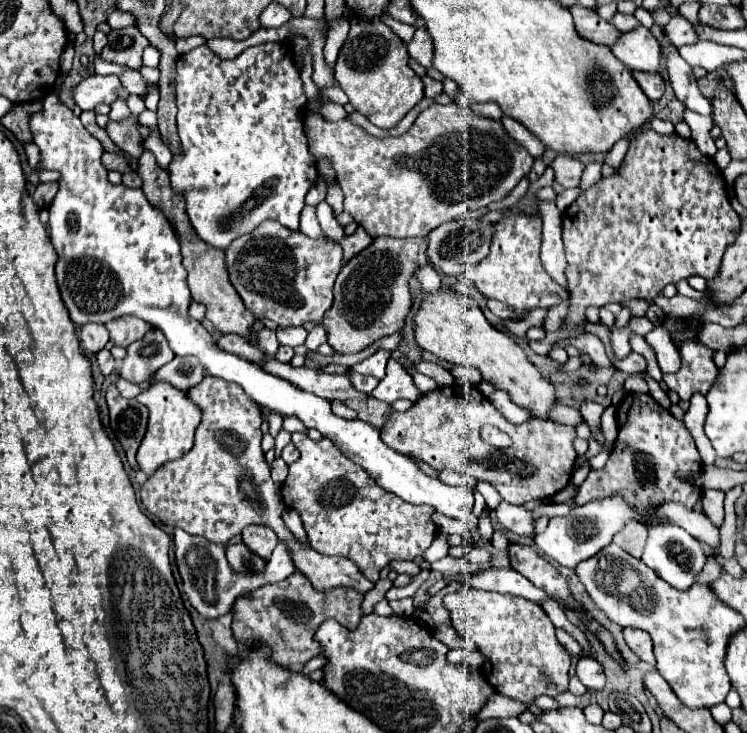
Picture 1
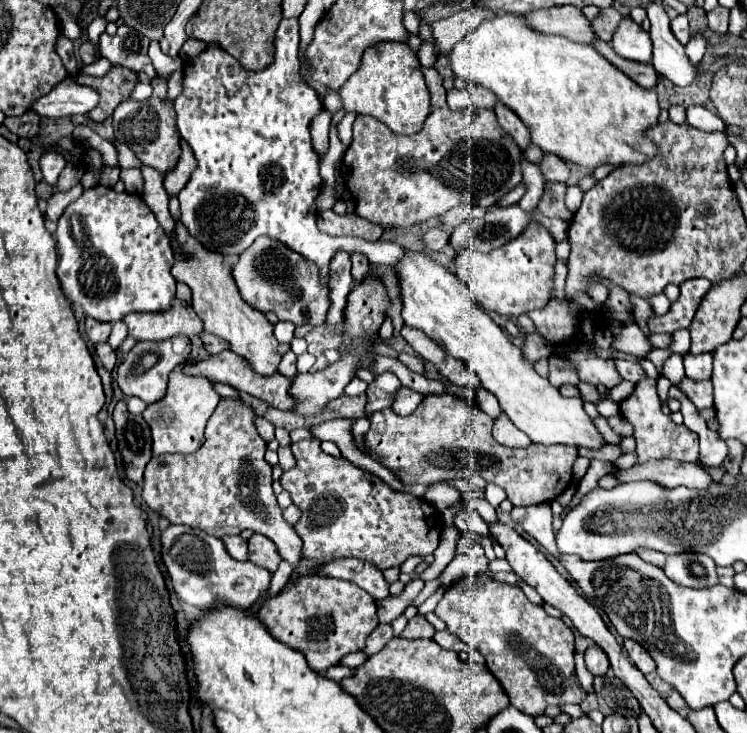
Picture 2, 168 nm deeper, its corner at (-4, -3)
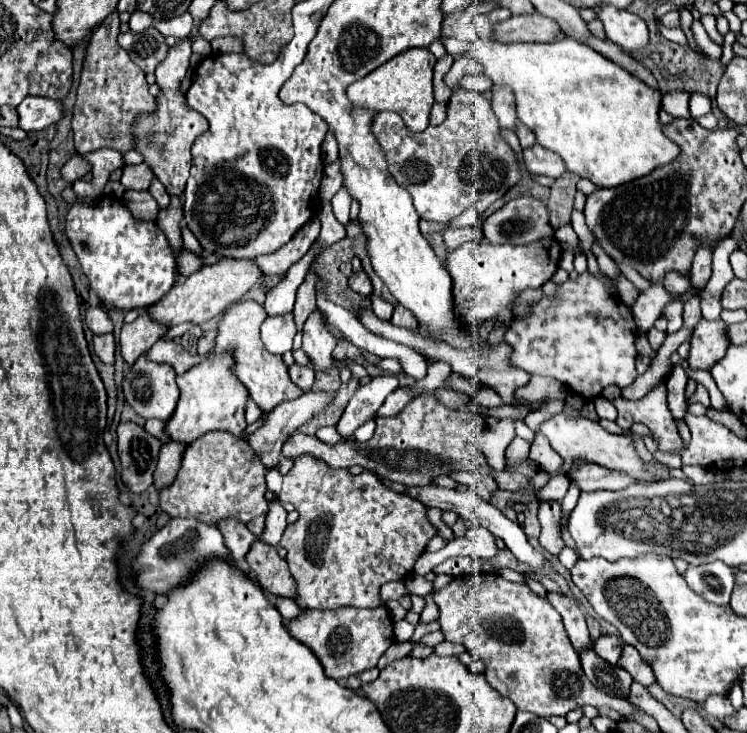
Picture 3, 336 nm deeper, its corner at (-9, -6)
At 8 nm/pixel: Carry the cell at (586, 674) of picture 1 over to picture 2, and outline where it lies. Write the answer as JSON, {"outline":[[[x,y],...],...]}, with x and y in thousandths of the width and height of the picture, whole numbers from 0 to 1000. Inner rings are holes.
{"outline":[[[790,881],[782,889],[782,895],[784,895],[784,909],[795,922],[809,922],[814,917],[814,911],[817,911],[814,895],[803,881]]]}

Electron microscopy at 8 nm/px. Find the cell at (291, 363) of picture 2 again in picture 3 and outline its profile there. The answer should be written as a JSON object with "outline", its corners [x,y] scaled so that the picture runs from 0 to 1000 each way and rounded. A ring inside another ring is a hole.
{"outline":[[[392,498],[387,503],[387,512],[392,517],[395,525],[400,525],[406,533],[414,533],[416,525],[419,525],[419,501],[400,501],[400,498]]]}

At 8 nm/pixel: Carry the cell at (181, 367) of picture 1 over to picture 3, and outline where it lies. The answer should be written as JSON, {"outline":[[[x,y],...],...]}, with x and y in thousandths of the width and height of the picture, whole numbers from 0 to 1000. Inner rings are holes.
{"outline":[[[331,544],[328,550],[328,569],[331,569],[331,577],[341,577],[344,572],[349,572],[352,561],[344,555],[344,550],[339,550],[339,544]]]}

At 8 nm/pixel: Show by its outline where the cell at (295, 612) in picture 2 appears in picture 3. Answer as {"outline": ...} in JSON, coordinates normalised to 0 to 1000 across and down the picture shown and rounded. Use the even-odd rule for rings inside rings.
{"outline":[[[467,825],[432,834],[408,831],[400,842],[384,847],[382,855],[398,874],[411,880],[424,894],[435,921],[448,929],[459,929],[467,921],[499,913],[526,874],[526,844],[515,825],[499,831],[478,831]]]}

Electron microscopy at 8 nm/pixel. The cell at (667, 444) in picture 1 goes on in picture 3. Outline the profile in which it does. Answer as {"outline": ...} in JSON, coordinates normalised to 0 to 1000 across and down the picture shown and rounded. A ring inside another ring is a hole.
{"outline":[[[890,523],[877,525],[861,544],[855,547],[839,547],[834,542],[823,544],[821,553],[829,561],[826,578],[834,587],[841,587],[850,577],[863,577],[869,588],[874,591],[874,599],[880,604],[880,615],[885,618],[917,618],[917,604],[912,593],[906,591],[906,583],[901,577],[901,566],[893,555],[893,531]]]}

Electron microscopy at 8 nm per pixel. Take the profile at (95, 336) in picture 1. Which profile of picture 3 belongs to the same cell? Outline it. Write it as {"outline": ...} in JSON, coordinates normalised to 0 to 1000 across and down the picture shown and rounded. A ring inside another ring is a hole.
{"outline":[[[119,419],[114,427],[114,443],[127,454],[127,457],[141,457],[151,454],[151,441],[146,430],[135,419]]]}

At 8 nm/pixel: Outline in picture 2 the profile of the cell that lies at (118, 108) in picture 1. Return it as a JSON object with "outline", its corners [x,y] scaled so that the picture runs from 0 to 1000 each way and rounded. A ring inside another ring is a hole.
{"outline":[[[138,23],[127,25],[116,38],[116,49],[123,60],[131,61],[134,48],[141,42],[145,29]]]}

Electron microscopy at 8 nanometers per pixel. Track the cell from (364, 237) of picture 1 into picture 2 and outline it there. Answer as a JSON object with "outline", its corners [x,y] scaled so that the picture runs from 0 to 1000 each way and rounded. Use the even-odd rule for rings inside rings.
{"outline":[[[471,347],[469,352],[471,352],[471,377],[474,377],[474,385],[479,387],[493,374],[495,357],[493,357],[493,352],[487,347]]]}

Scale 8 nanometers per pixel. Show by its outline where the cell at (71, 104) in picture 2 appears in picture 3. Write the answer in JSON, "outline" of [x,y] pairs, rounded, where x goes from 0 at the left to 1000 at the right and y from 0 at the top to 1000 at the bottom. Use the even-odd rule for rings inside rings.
{"outline":[[[33,132],[23,146],[25,154],[25,173],[33,179],[52,179],[60,176],[87,157],[87,146],[82,138],[60,135],[60,132]]]}

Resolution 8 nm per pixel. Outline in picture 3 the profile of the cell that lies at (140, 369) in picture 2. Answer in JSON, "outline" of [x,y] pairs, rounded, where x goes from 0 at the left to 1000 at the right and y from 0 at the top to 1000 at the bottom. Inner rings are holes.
{"outline":[[[197,482],[186,484],[186,490],[173,501],[173,506],[165,514],[165,536],[170,550],[194,572],[210,569],[216,574],[224,574],[226,566],[234,558],[240,531],[234,525],[234,503],[226,495],[207,495],[197,487]]]}

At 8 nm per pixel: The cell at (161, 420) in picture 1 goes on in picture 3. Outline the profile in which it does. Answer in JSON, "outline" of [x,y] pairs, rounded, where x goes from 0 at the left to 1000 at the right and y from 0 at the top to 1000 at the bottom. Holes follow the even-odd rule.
{"outline":[[[280,484],[274,495],[266,495],[264,501],[258,501],[258,506],[250,506],[250,512],[237,514],[242,539],[240,539],[232,566],[221,577],[221,593],[229,602],[253,607],[285,585],[309,588],[312,593],[323,599],[333,599],[328,588],[331,585],[331,574],[328,574],[331,533],[320,523],[320,517],[309,509],[309,495],[312,492],[307,490],[307,484],[299,484],[299,487]]]}

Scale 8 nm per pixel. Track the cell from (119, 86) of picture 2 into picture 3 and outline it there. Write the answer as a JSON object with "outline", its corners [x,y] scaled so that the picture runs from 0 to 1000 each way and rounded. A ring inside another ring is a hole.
{"outline":[[[149,18],[124,42],[119,61],[114,67],[108,113],[103,121],[103,141],[98,151],[98,187],[103,209],[119,209],[135,201],[149,201],[154,206],[178,203],[175,168],[181,157],[205,151],[207,132],[199,130],[199,116],[194,100],[175,86],[167,67],[157,64],[159,48],[159,18]]]}

